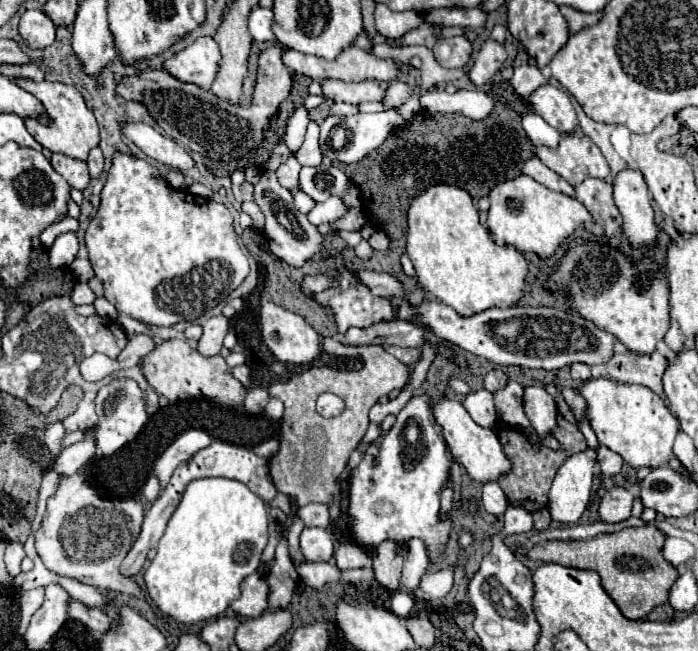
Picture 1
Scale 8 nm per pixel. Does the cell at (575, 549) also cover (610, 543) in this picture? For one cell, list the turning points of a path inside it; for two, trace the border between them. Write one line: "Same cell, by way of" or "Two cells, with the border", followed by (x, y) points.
Same cell, by way of (593, 545)

